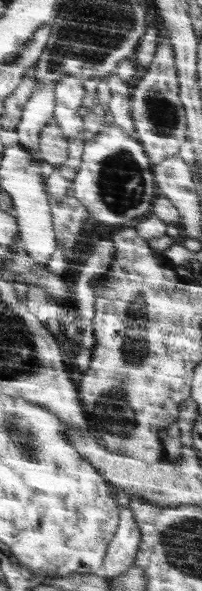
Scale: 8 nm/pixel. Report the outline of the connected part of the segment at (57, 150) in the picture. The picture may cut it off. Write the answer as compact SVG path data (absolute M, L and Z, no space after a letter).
M54 117L42 129L40 135L42 141L42 149L40 149L40 157L50 163L50 165L62 165L68 159L68 151L70 151L71 143L63 134L59 123L54 120Z

